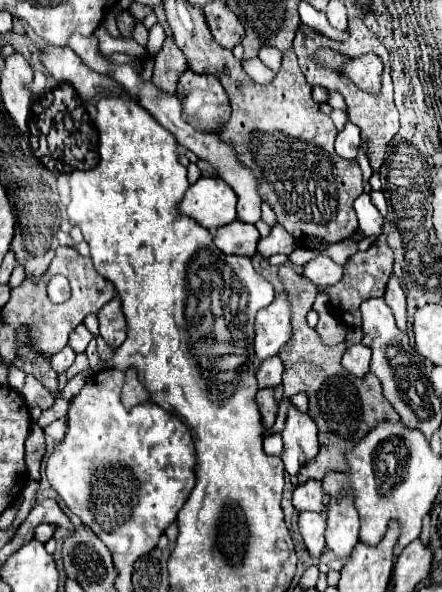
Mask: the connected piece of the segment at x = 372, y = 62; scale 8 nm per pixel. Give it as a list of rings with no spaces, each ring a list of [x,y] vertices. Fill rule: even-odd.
[[[322,47],[316,51],[316,61],[324,61],[324,67],[332,67],[334,71],[343,72],[362,91],[378,93],[380,91],[380,77],[384,71],[384,63],[374,55],[362,55],[358,59],[350,59],[344,53]]]

